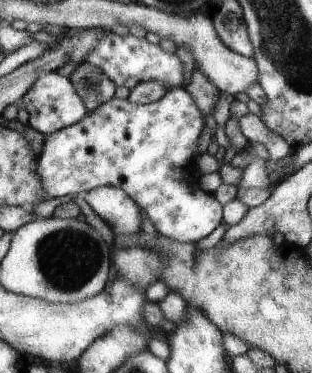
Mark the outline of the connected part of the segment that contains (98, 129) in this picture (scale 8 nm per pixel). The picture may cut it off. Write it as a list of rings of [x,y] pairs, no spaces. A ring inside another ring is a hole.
[[[184,86],[172,87],[159,99],[145,105],[136,104],[127,98],[111,96],[93,108],[93,111],[88,111],[75,124],[44,135],[37,169],[42,194],[49,199],[65,195],[84,195],[99,186],[119,188],[144,210],[157,234],[178,242],[195,244],[202,237],[209,235],[223,220],[223,206],[214,199],[214,195],[202,189],[197,189],[197,193],[193,193],[191,185],[187,183],[187,175],[193,177],[191,161],[197,149],[201,125],[203,119],[200,109]]]

